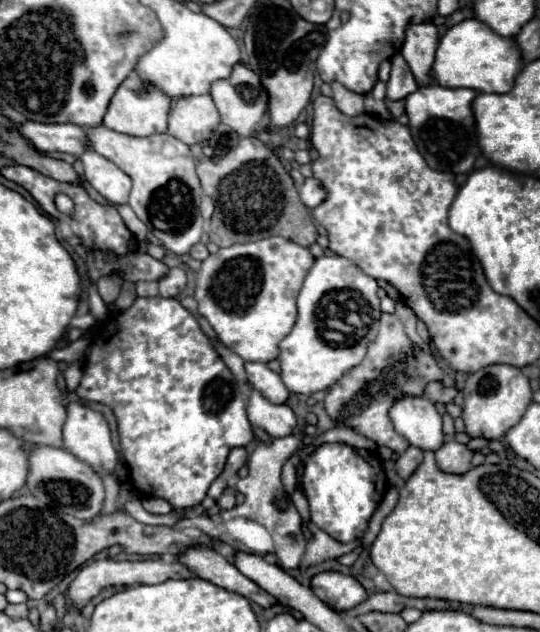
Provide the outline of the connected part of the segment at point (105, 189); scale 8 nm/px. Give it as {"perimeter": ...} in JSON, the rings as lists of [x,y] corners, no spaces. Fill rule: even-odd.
{"perimeter":[[[87,150],[81,156],[85,168],[85,180],[111,204],[127,204],[131,192],[131,178],[117,168],[111,160],[99,156],[95,150]]]}

